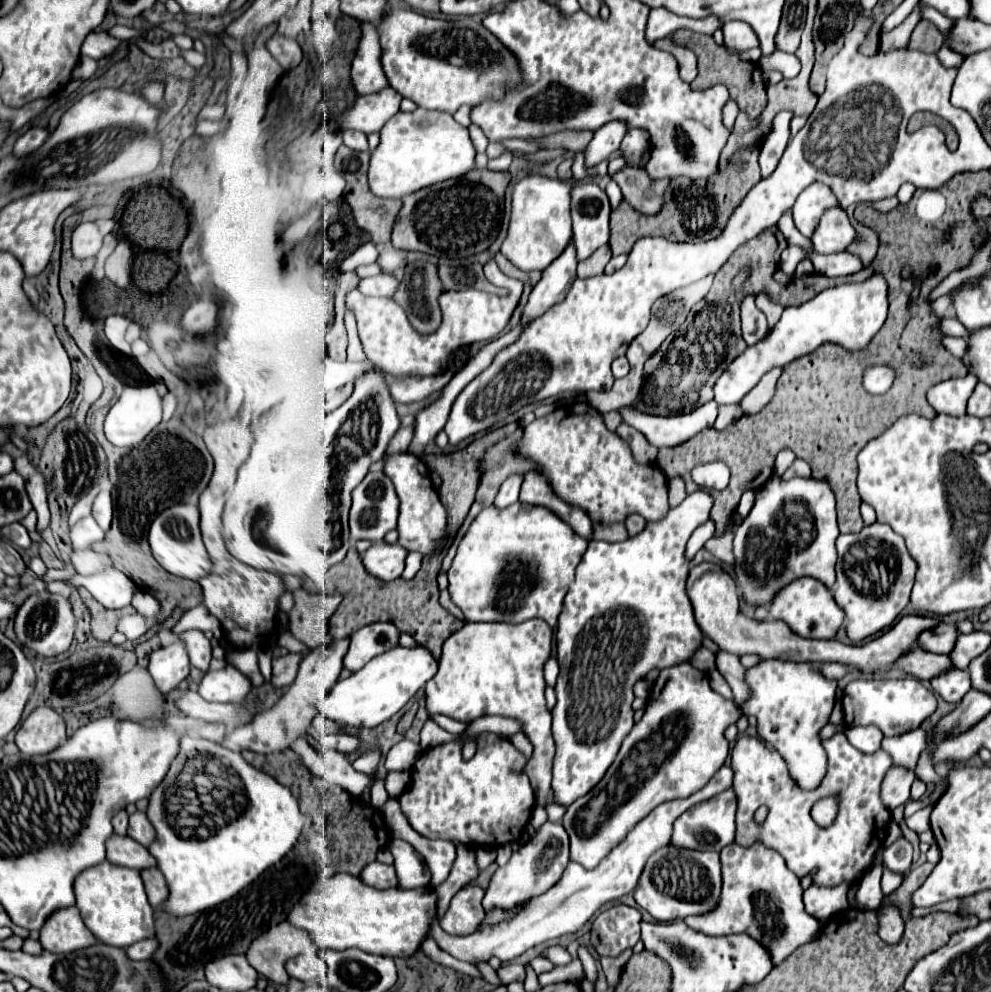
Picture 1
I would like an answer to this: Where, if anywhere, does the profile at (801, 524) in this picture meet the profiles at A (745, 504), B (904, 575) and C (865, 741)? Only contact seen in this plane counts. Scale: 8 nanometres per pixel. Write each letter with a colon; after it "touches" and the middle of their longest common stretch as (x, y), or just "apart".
A: touches (752, 507)
B: touches (835, 576)
C: apart

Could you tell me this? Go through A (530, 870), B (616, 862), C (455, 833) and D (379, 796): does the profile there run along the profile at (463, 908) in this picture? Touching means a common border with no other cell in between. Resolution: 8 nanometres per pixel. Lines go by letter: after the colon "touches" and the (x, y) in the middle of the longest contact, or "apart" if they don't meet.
A: touches (482, 903)
B: touches (457, 935)
C: apart
D: apart

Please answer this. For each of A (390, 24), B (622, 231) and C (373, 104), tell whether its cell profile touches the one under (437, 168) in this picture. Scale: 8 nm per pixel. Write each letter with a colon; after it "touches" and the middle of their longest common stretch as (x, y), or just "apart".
A: touches (435, 109)
B: apart
C: touches (387, 120)

